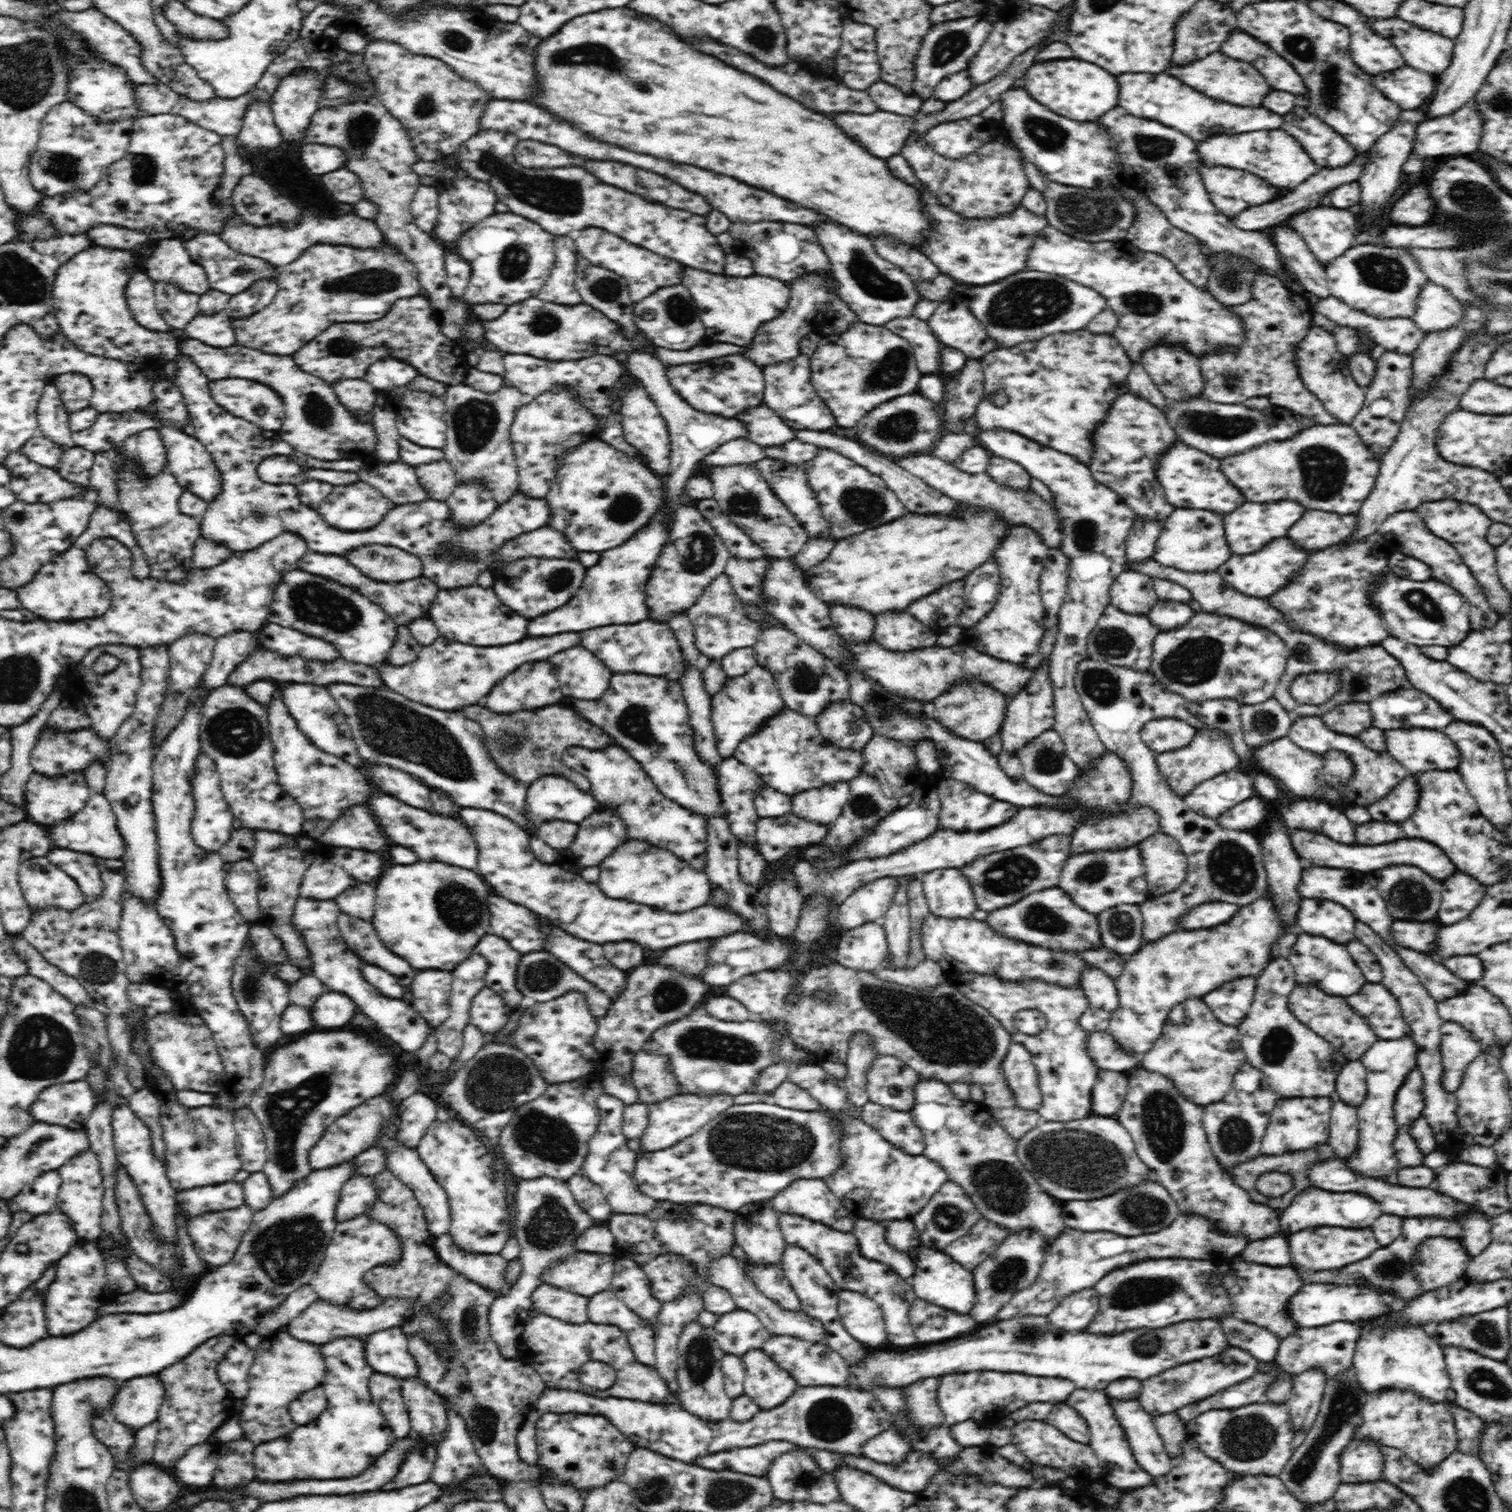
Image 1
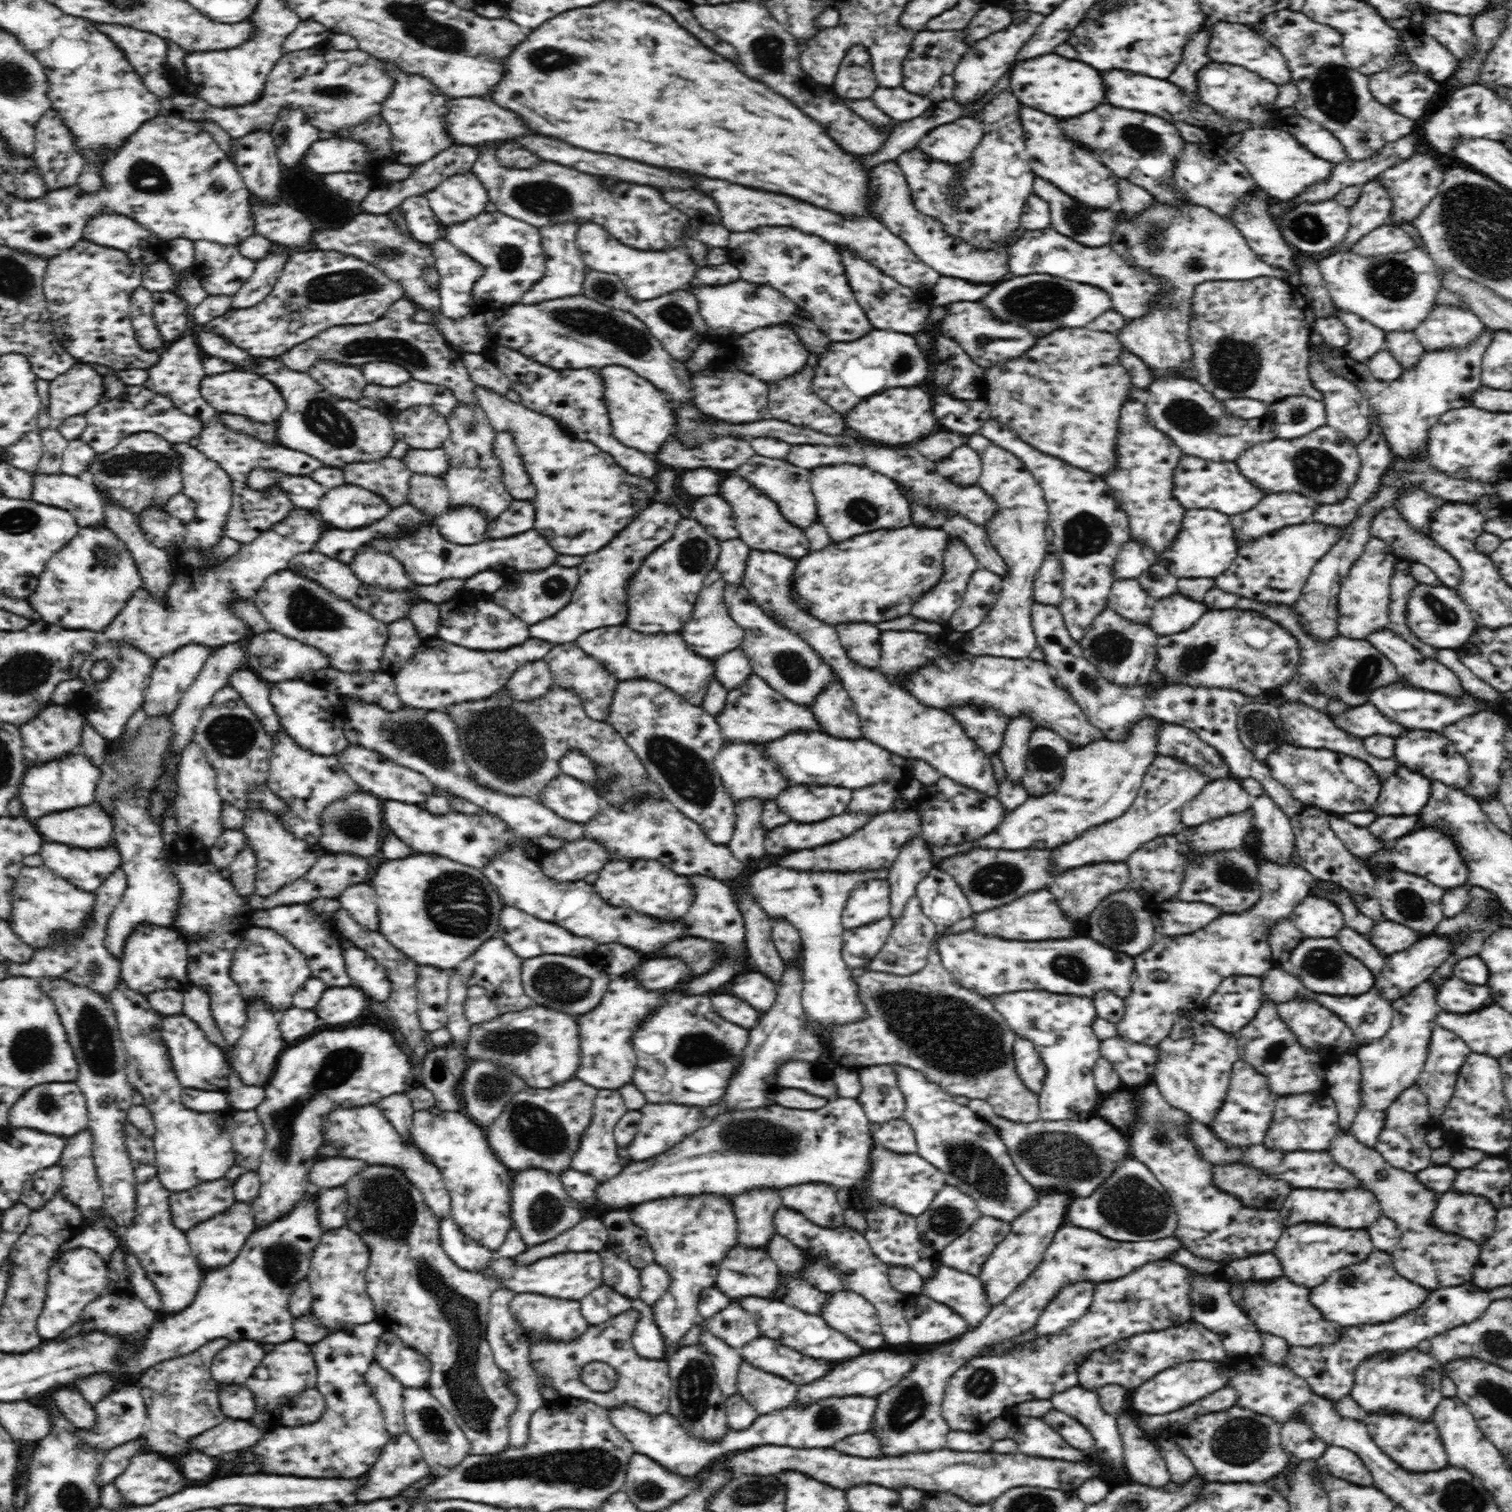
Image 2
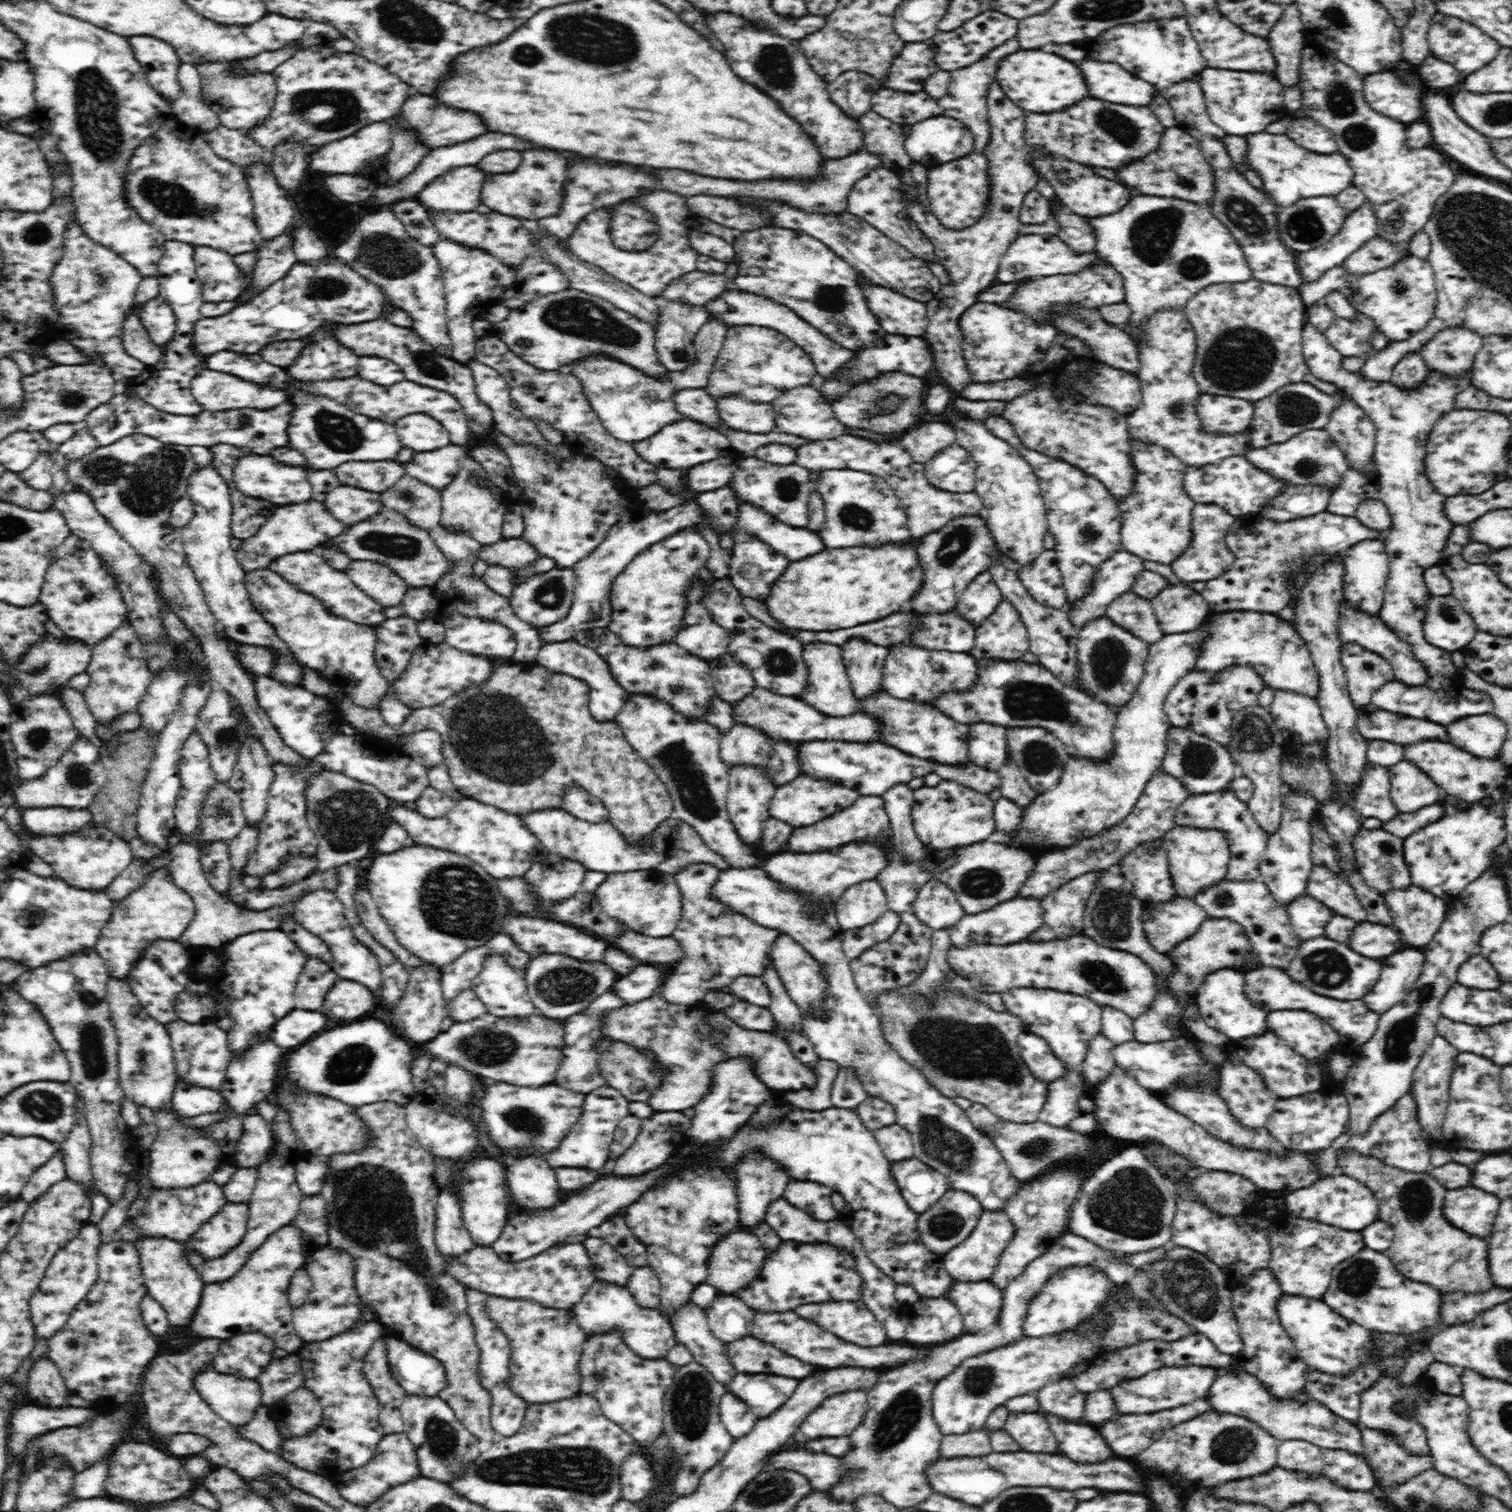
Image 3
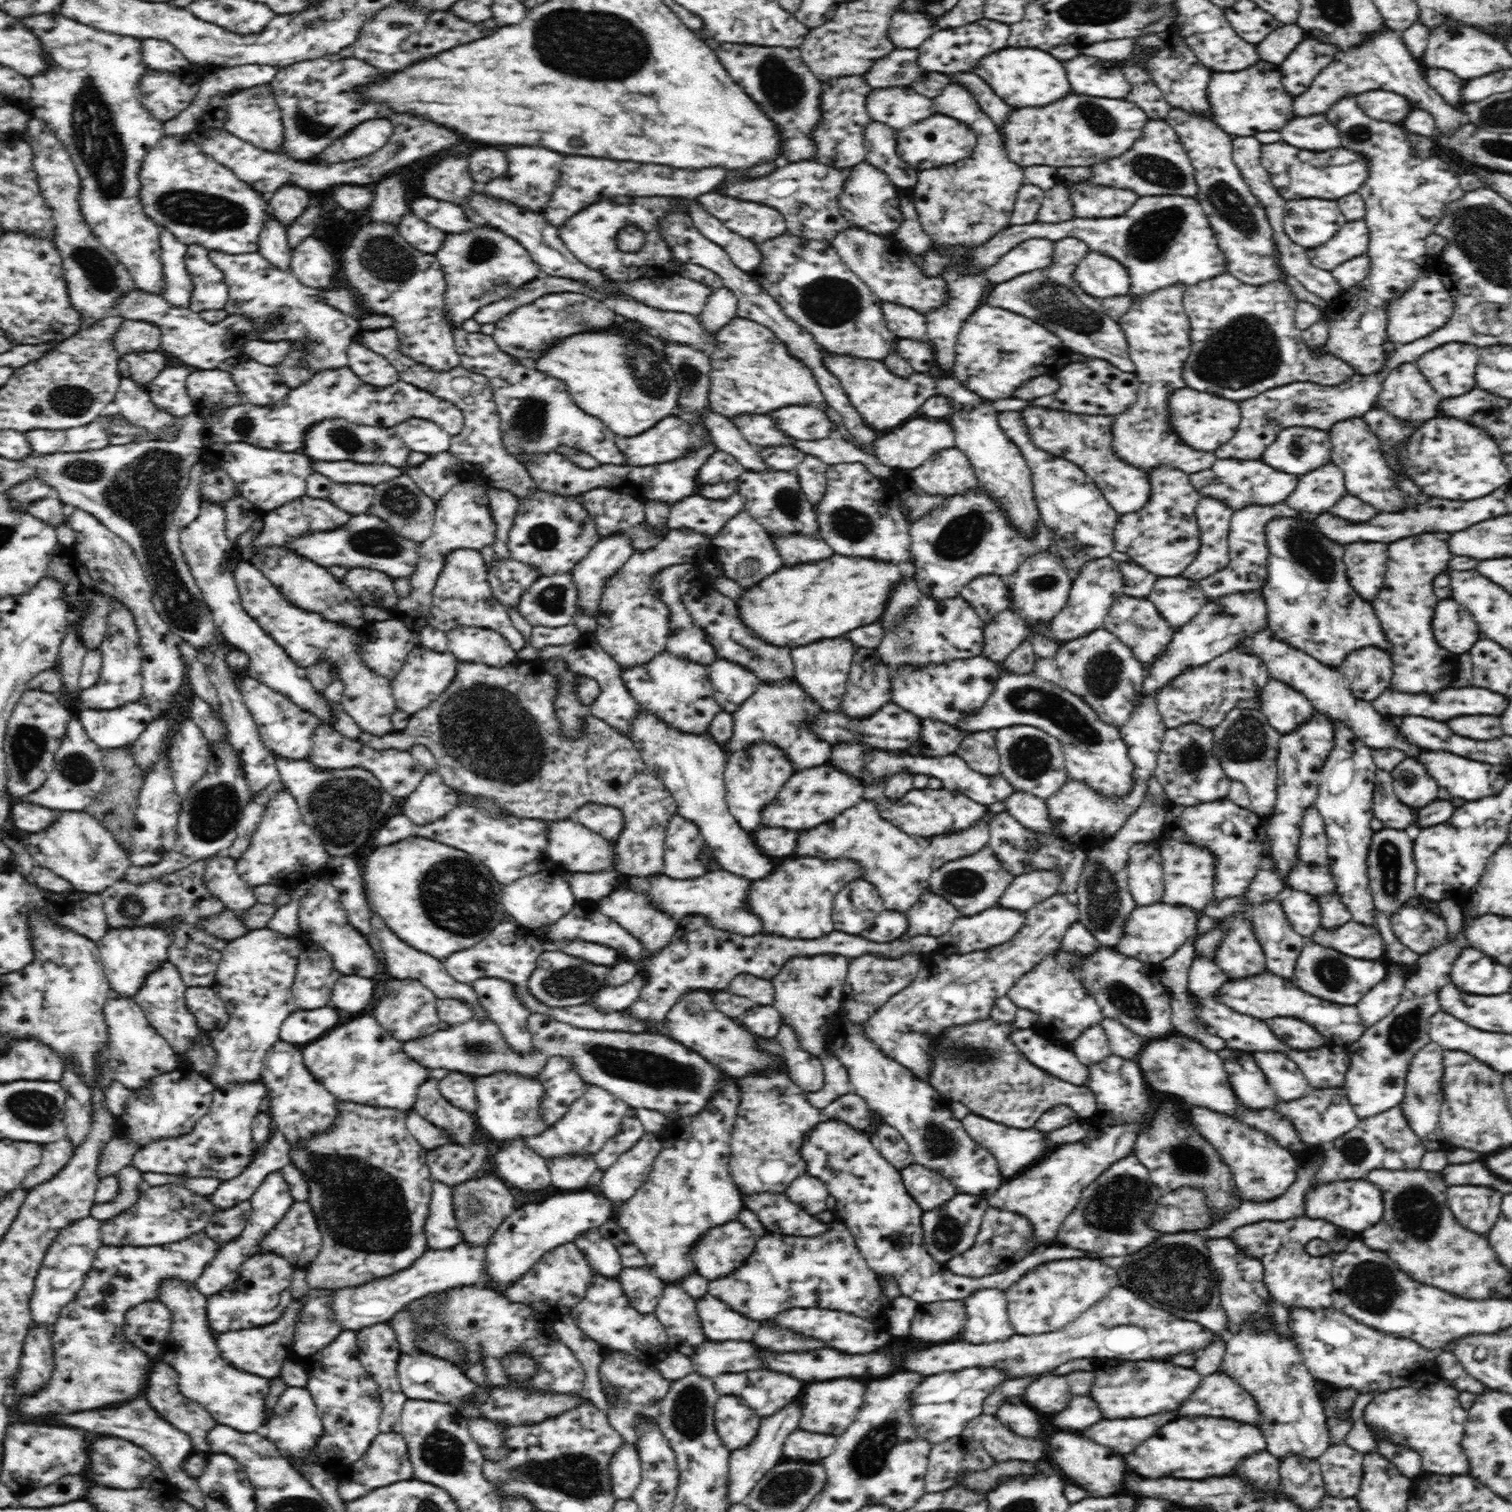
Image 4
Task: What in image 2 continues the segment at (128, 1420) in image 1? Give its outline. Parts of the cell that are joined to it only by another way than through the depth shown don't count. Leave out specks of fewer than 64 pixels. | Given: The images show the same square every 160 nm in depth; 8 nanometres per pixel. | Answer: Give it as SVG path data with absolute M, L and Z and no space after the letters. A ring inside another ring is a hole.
M124 1384L124 1388L116 1390L93 1405L96 1413L96 1424L89 1429L78 1429L75 1433L83 1442L89 1444L95 1450L108 1451L126 1442L146 1436L150 1430L150 1421L147 1417L145 1399L138 1385Z

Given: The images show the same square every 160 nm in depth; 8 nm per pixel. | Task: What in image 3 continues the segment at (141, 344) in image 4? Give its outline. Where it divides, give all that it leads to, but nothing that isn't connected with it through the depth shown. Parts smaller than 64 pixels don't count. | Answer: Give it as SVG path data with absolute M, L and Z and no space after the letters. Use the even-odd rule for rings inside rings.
M157 297L150 300L140 311L142 325L150 334L150 340L157 344L168 345L176 332L176 316L166 301Z

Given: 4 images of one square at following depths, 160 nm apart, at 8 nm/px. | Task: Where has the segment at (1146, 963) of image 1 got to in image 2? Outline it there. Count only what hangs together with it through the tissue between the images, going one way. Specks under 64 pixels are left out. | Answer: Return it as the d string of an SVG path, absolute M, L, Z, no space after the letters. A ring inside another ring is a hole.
M1296 856L1286 864L1274 863L1260 857L1258 867L1258 882L1261 886L1261 897L1257 904L1241 914L1225 914L1210 922L1192 934L1178 937L1157 936L1150 950L1134 957L1134 975L1130 996L1124 1001L1124 1014L1122 1020L1116 1024L1118 1036L1127 1038L1135 1043L1156 1046L1166 1038L1172 1030L1174 1017L1182 1012L1196 1009L1221 984L1221 980L1234 975L1261 977L1276 965L1272 958L1271 948L1268 944L1269 926L1278 920L1290 918L1293 909L1310 895L1312 886L1318 881L1314 875L1300 868Z

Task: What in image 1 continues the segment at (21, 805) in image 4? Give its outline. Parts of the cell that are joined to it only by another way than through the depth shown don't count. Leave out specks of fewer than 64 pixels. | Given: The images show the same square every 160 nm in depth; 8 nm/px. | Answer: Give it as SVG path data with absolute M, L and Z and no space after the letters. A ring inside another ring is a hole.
M95 793L80 813L74 814L64 822L50 826L48 834L54 846L58 848L91 854L99 858L120 859L126 852L126 843L118 830L116 815L112 811L110 802L100 793Z

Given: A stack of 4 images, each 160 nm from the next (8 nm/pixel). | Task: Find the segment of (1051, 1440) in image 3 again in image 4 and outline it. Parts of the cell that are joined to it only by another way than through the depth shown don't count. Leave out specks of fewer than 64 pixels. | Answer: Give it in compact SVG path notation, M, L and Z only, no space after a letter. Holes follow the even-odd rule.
M1005 1400L997 1410L996 1418L1016 1434L1036 1436L1042 1430L1042 1420L1030 1410L1030 1406L1026 1408L1024 1404L1010 1404Z

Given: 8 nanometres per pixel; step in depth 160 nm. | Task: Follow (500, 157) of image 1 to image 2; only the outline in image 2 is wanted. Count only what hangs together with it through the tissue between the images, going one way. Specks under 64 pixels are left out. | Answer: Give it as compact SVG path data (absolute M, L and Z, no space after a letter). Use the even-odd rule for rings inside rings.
M480 146L480 156L473 164L472 172L478 180L484 182L489 200L496 204L500 212L512 218L522 219L536 228L566 221L578 221L578 224L590 220L602 224L612 237L626 246L634 246L638 250L662 250L668 246L684 246L690 252L690 260L697 267L708 266L707 252L709 246L698 242L698 238L682 238L682 228L688 224L688 218L662 200L660 192L650 186L638 186L620 182L612 190L602 190L600 184L578 170L568 166L560 166L556 162L546 162L550 172L546 170L510 170L498 164L496 152L488 146ZM574 188L576 192L568 192ZM614 192L614 196L612 196ZM626 194L626 196L616 196Z

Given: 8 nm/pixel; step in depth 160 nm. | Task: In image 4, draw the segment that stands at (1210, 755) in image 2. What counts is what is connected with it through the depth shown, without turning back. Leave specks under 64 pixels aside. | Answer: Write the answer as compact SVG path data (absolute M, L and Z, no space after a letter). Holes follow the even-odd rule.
M1196 723L1181 724L1165 732L1158 753L1155 778L1163 787L1163 792L1166 794L1166 799L1170 801L1170 806L1197 806L1227 797L1232 781L1228 779L1228 775L1224 773L1224 769L1214 756L1213 740L1212 731Z

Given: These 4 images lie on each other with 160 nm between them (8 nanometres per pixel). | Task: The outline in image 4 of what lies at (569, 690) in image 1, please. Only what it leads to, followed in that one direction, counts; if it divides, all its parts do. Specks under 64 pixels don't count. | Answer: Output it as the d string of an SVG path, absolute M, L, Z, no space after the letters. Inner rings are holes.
M578 640L578 642L562 644L562 646L546 646L540 649L539 660L545 661L546 659L562 659L566 661L568 669L578 676L598 681L600 691L598 698L590 704L591 714L613 726L620 734L630 735L630 724L642 708L624 685L621 666L600 645L596 642L587 644Z

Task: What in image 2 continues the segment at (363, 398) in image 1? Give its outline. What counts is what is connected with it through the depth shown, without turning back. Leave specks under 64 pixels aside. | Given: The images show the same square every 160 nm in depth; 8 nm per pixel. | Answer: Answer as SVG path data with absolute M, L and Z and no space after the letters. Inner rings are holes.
M318 360L307 373L328 392L350 400L358 400L367 385L358 366L344 366L331 360Z

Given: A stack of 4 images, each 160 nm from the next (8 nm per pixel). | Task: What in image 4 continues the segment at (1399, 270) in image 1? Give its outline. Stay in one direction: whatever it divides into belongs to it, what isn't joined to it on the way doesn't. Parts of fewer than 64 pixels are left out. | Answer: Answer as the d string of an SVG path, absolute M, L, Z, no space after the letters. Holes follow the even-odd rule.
M1427 271L1418 276L1410 286L1411 290L1403 293L1400 299L1387 303L1387 328L1386 336L1390 342L1405 345L1410 342L1433 334L1442 329L1454 313L1454 300L1451 299L1448 290L1444 287L1438 272Z

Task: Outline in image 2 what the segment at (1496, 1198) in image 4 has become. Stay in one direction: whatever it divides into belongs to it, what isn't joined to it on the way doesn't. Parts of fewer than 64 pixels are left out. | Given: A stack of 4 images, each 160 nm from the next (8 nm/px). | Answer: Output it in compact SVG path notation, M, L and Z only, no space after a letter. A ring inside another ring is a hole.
M1464 1192L1442 1194L1432 1214L1432 1222L1440 1230L1460 1234L1478 1244L1495 1231L1494 1220L1496 1210L1486 1198Z

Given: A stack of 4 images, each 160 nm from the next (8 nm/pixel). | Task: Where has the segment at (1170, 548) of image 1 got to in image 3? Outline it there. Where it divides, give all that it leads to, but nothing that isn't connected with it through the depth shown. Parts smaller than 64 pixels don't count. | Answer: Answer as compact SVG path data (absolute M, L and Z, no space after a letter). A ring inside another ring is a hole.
M1195 504L1192 510L1192 536L1188 550L1174 560L1172 570L1184 582L1206 582L1224 575L1233 566L1234 553L1228 548L1225 538L1234 524L1235 516L1213 504Z

